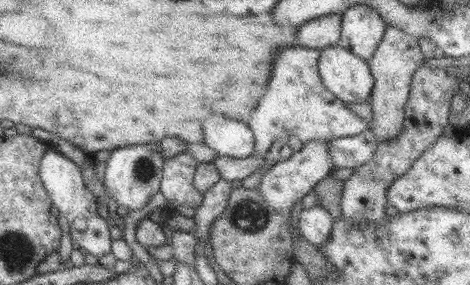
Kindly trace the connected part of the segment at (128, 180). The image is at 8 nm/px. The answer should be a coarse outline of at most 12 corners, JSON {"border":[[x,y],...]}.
{"border":[[155,144],[125,145],[105,161],[105,193],[128,211],[158,193]]}

